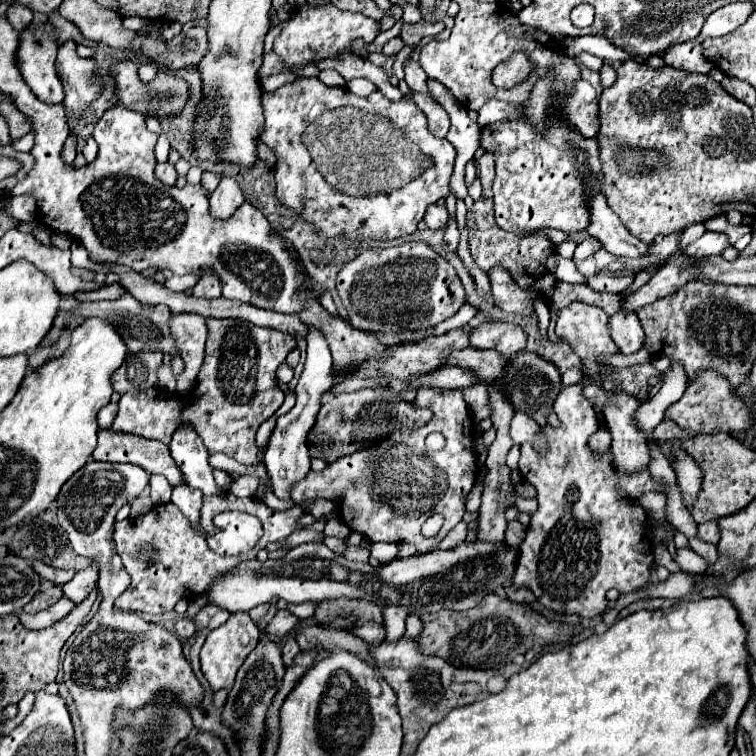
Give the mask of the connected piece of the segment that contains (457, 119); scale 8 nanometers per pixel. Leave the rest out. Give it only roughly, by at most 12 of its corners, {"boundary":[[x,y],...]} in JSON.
{"boundary":[[427,79],[429,95],[451,117],[445,137],[457,149],[451,189],[467,197],[465,165],[479,149],[481,127],[441,85]]}

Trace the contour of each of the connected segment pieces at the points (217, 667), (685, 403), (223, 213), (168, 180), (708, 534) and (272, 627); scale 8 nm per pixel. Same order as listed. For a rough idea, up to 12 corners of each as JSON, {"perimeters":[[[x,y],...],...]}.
{"perimeters":[[[247,611],[213,629],[201,649],[209,685],[231,689],[259,641]],[[705,371],[667,409],[687,433],[745,431],[755,419]],[[223,175],[209,195],[211,213],[227,219],[245,201],[239,183]],[[157,162],[155,176],[165,185],[174,186],[174,165]],[[715,521],[697,525],[697,537],[701,541],[719,543]],[[277,611],[265,631],[287,637],[299,619],[289,611]]]}

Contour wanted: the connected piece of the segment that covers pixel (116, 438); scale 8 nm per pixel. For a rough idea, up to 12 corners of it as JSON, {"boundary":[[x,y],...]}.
{"boundary":[[101,429],[93,459],[185,483],[161,441]]}

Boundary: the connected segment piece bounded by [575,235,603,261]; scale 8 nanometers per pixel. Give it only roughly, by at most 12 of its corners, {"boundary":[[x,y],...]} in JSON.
{"boundary":[[591,237],[577,245],[575,259],[581,259],[603,249],[597,237]]}

